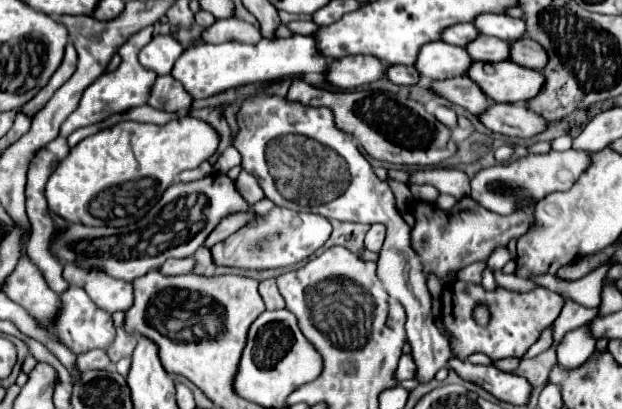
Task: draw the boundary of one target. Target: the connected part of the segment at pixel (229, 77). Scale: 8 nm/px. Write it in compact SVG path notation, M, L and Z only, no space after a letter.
M292 36L280 40L260 40L258 44L238 44L238 42L224 42L224 44L202 44L190 48L180 56L172 68L172 76L184 84L184 88L192 94L194 100L212 98L228 88L242 86L246 82L268 81L281 76L292 74L318 74L326 76L330 68L330 58L324 56L316 48L314 36Z

